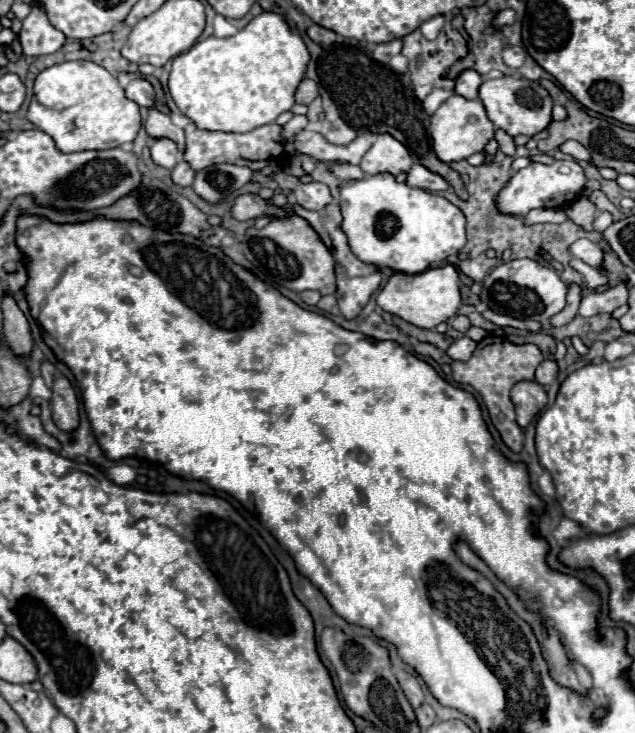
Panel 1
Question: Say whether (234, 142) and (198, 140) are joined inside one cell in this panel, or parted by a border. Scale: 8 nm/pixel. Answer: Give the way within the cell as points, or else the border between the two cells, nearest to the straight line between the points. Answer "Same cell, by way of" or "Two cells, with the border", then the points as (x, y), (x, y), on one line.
Same cell, by way of (230, 139)

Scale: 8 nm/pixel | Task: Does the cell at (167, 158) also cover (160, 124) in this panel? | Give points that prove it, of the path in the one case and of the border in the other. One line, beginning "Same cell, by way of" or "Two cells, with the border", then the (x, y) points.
Two cells, with the border (148, 139), (156, 140), (166, 138), (172, 140), (179, 147), (179, 150), (182, 151)

